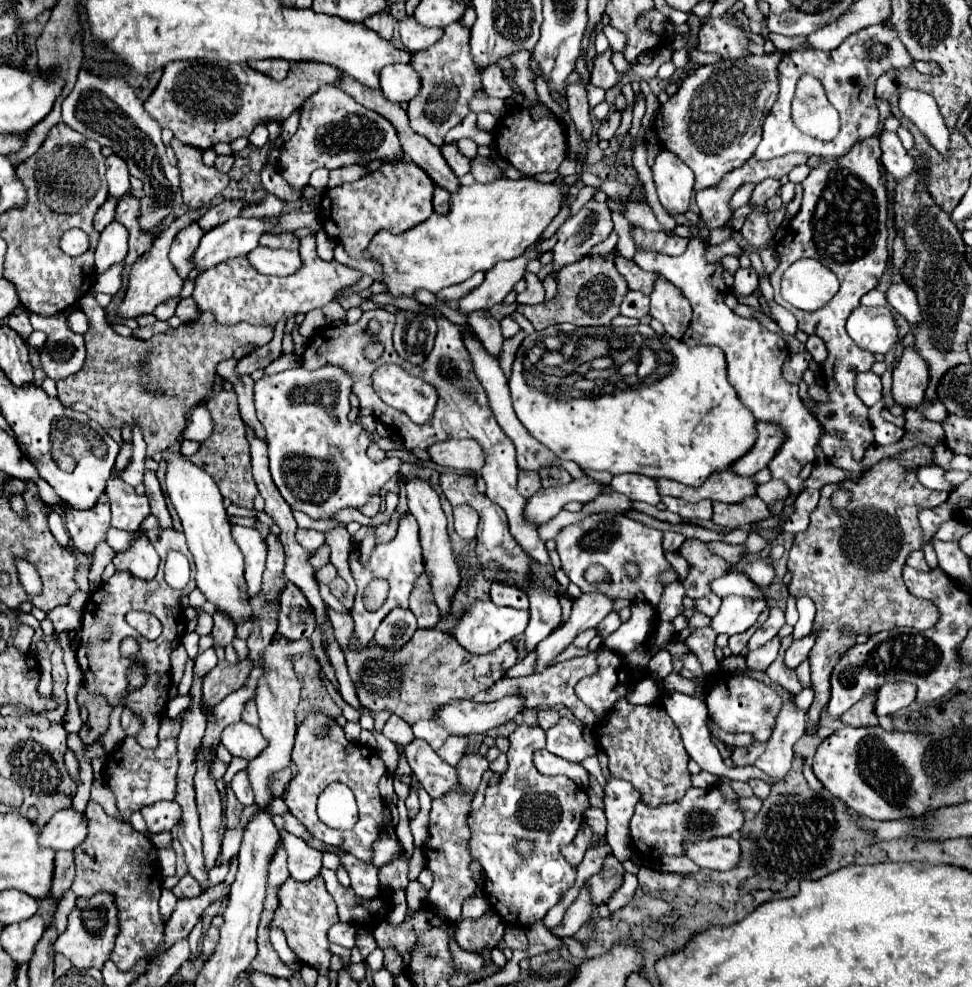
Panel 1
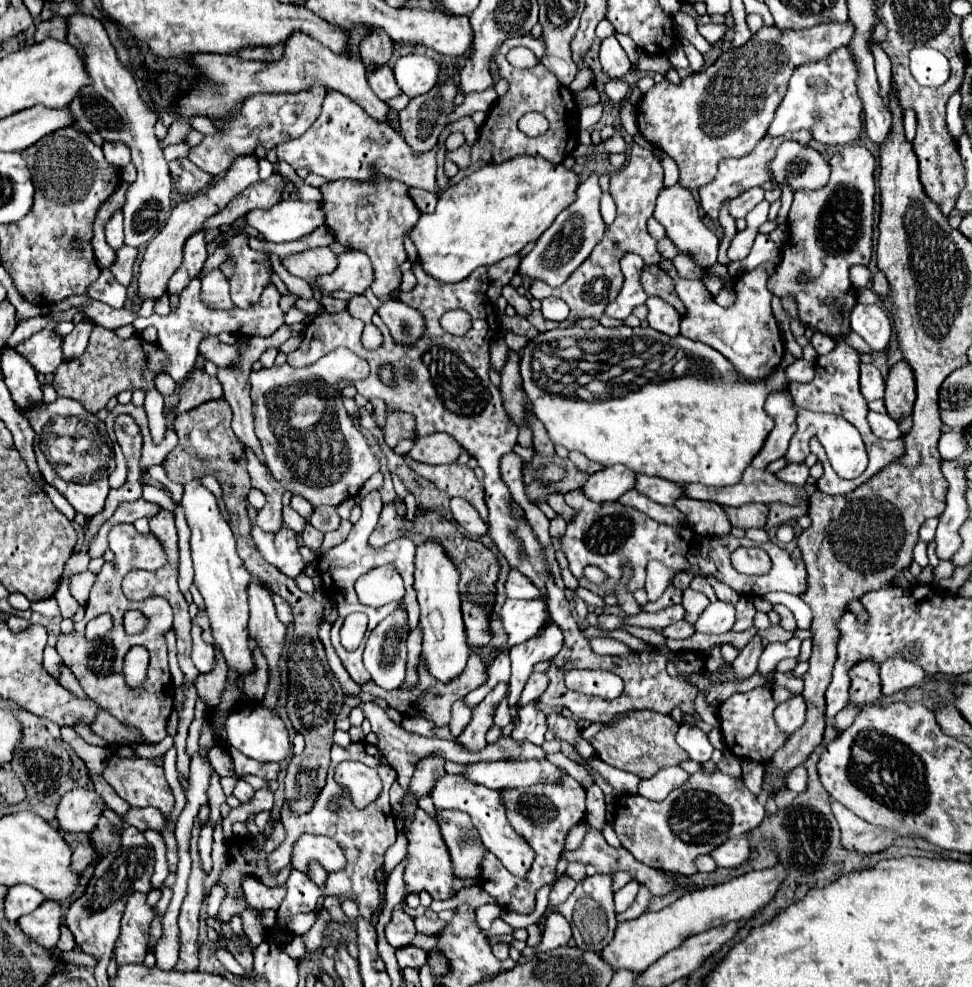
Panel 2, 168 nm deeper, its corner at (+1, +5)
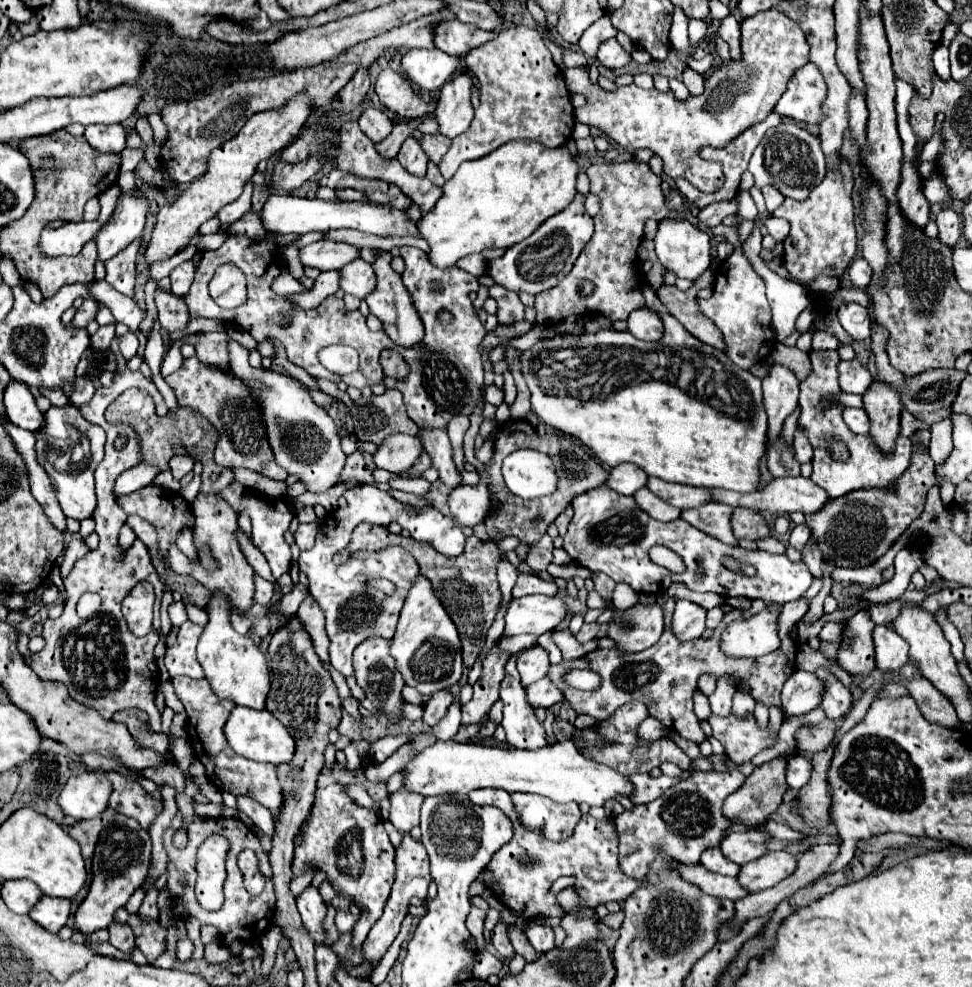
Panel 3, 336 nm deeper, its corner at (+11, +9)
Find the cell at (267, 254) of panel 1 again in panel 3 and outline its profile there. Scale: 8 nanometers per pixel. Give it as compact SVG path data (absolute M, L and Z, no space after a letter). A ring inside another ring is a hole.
M323 239L323 241L301 247L301 263L309 267L317 267L319 271L343 269L347 263L355 259L359 259L359 249L349 243Z

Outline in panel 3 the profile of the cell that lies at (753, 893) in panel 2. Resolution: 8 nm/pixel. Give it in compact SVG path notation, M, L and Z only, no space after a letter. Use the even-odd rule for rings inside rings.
M775 851L767 853L757 861L751 861L741 867L741 873L737 875L737 881L747 887L751 893L769 889L789 877L797 867L797 857L787 851Z

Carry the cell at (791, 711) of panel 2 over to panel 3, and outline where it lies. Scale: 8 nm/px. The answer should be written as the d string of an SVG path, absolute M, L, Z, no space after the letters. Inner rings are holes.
M795 671L783 687L783 711L785 715L805 715L815 709L825 695L825 683L815 673Z

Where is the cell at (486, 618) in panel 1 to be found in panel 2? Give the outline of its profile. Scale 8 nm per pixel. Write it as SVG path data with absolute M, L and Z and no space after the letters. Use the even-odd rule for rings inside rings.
M505 601L501 607L501 623L509 635L509 645L523 643L539 633L547 619L547 607L543 601Z

